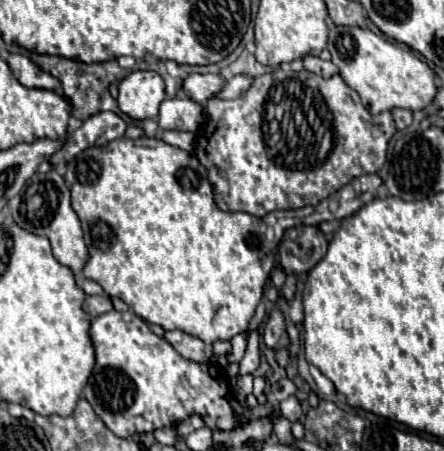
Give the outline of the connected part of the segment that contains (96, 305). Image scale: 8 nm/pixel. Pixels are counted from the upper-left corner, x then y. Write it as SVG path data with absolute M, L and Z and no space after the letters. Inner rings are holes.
M86 296L84 306L82 306L90 316L100 316L112 310L112 300L110 296Z

